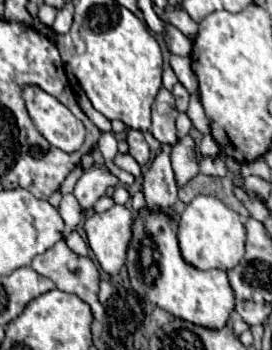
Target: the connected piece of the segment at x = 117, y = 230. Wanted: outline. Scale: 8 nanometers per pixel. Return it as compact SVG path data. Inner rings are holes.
M114 205L104 213L92 213L84 221L88 245L100 267L110 275L116 275L126 261L132 221L134 217L124 205Z

